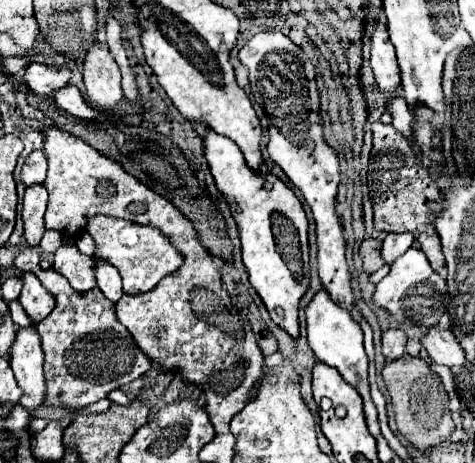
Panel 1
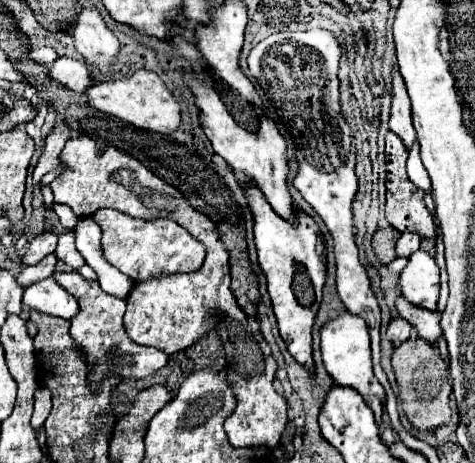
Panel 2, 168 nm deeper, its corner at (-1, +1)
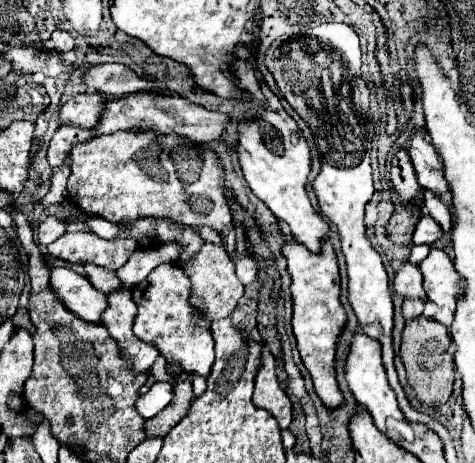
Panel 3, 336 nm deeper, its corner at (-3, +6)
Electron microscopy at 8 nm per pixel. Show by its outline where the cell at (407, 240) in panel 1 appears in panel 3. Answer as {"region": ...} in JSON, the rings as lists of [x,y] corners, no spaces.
{"region":[[[426,214],[426,216],[422,216],[420,222],[416,224],[412,242],[414,242],[414,244],[432,244],[432,242],[436,242],[440,236],[442,236],[442,226],[440,226],[432,216]]]}

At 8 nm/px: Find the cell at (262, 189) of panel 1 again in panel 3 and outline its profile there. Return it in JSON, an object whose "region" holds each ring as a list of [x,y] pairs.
{"region":[[[286,242],[282,248],[288,260],[288,272],[292,276],[292,300],[294,300],[294,316],[292,328],[298,342],[298,350],[304,366],[308,368],[316,394],[320,396],[326,408],[340,408],[344,404],[344,396],[336,382],[336,346],[338,336],[346,326],[346,310],[340,304],[340,274],[336,254],[330,242],[324,242],[320,254],[312,254],[302,248],[302,244]]]}

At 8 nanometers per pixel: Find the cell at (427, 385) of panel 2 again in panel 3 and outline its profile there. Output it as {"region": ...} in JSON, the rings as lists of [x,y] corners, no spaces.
{"region":[[[426,316],[408,320],[402,332],[400,356],[408,372],[408,382],[424,406],[438,406],[450,398],[454,384],[454,350],[446,326]]]}

